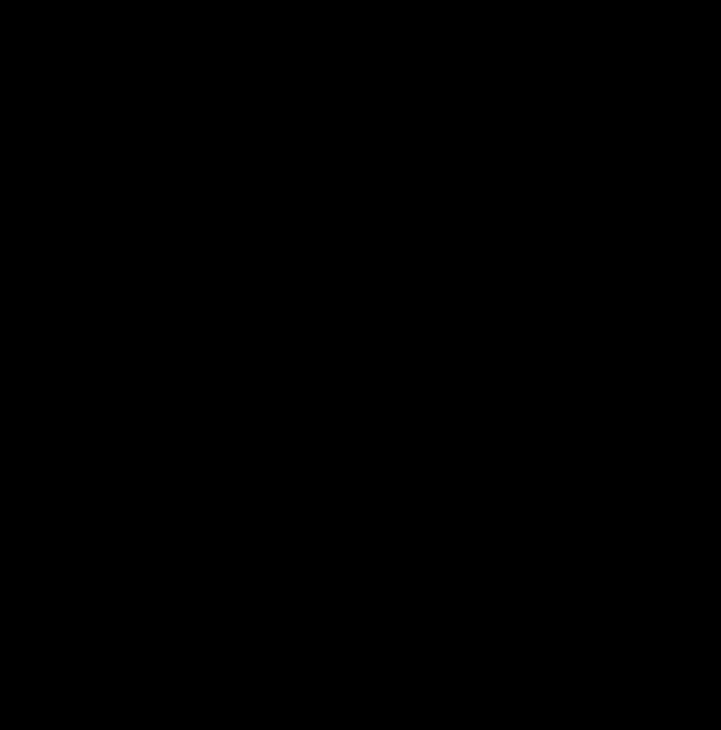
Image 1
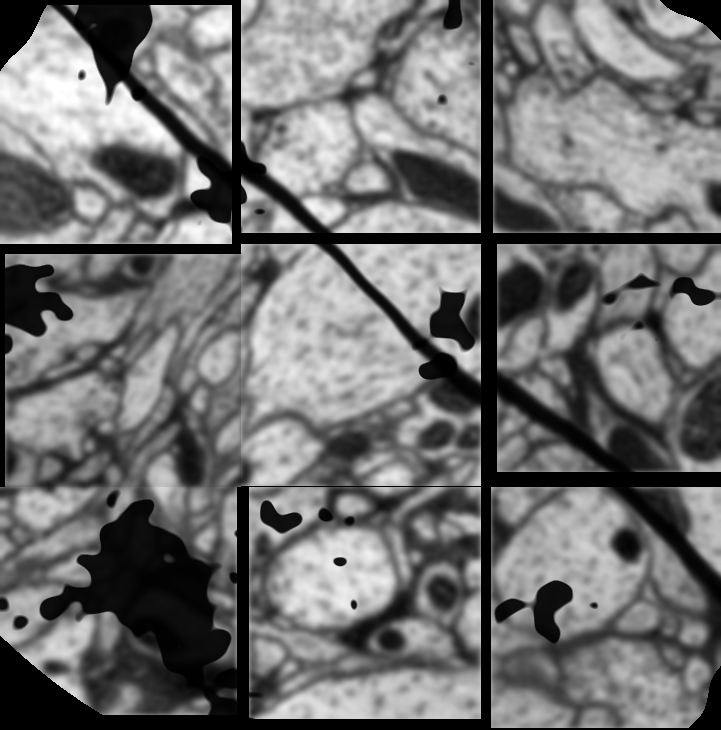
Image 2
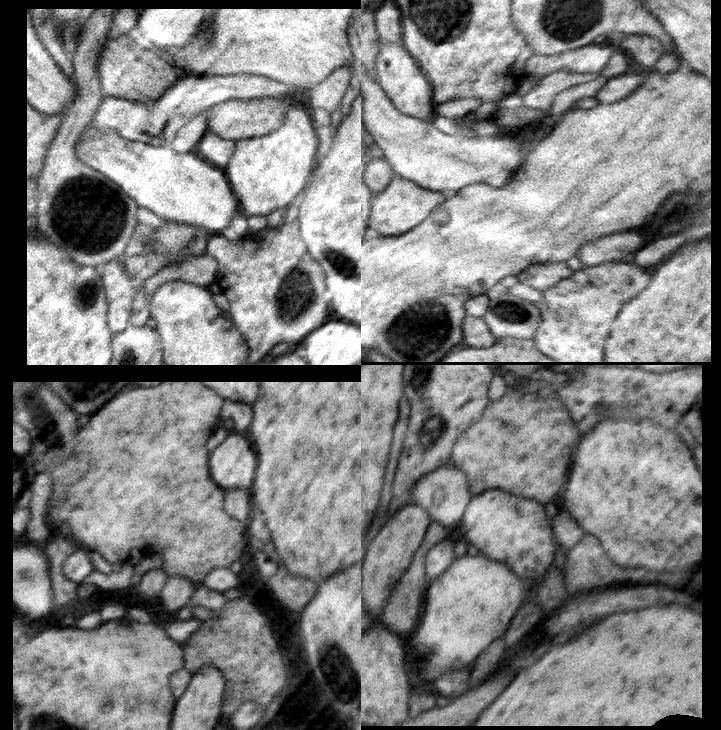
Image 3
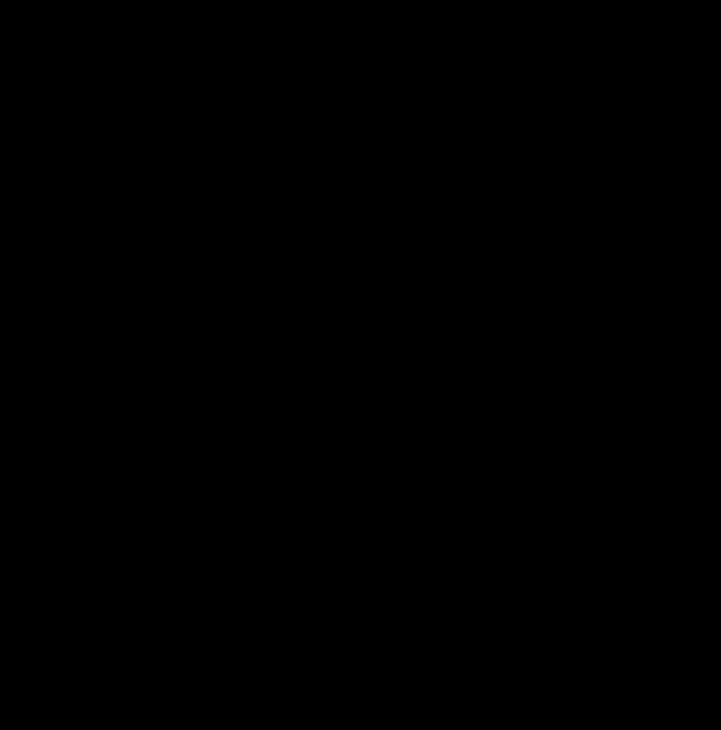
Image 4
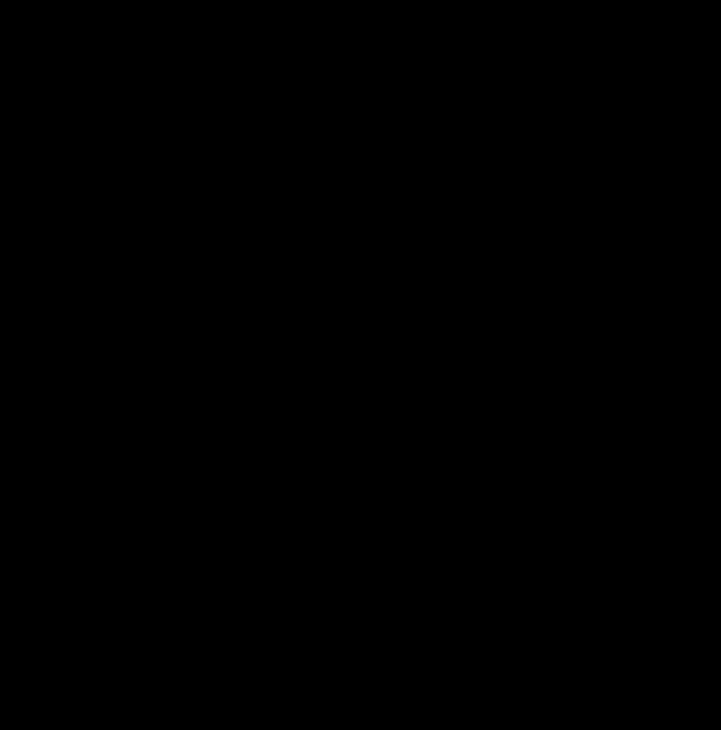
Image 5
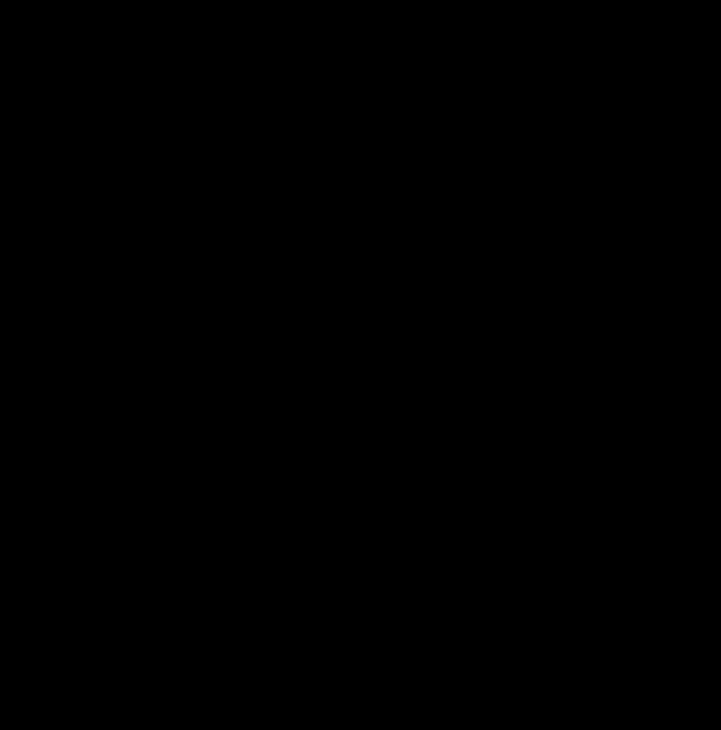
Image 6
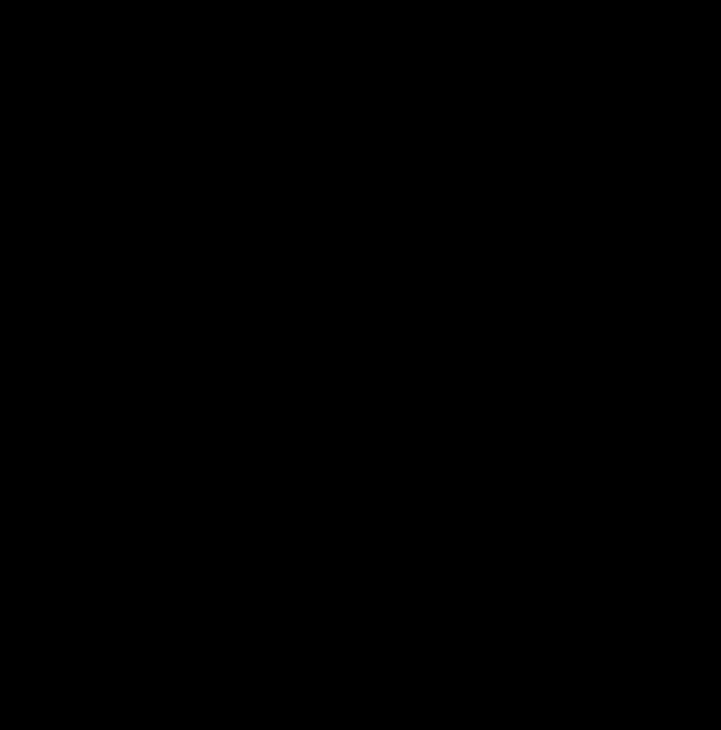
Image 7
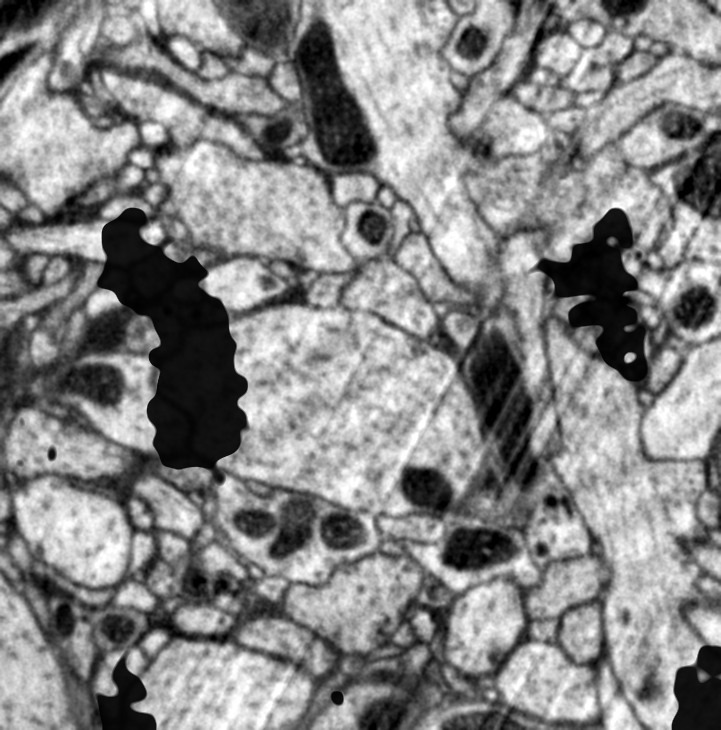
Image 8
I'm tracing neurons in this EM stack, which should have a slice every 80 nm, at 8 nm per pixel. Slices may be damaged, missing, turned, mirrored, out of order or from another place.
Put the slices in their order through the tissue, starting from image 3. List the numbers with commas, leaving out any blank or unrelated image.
3, 8, 2

